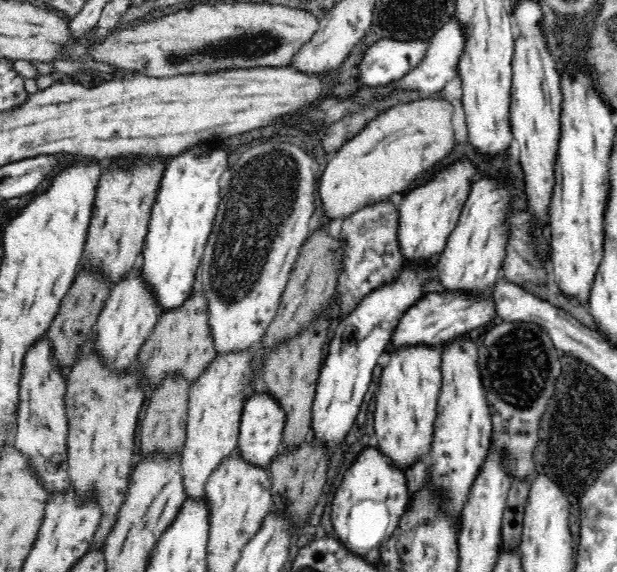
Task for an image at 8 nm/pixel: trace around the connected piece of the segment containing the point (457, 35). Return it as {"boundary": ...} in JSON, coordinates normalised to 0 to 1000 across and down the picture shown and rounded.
{"boundary":[[[733,35],[721,40],[699,65],[699,73],[687,103],[650,140],[642,140],[626,150],[614,150],[608,170],[616,170],[616,166],[622,170],[622,163],[629,163],[635,156],[676,156],[690,168],[703,168],[710,159],[716,159],[720,149],[739,131],[739,124],[742,126],[742,103],[746,103],[752,72],[755,72],[749,58],[752,58],[752,52],[749,52],[746,38]]]}

